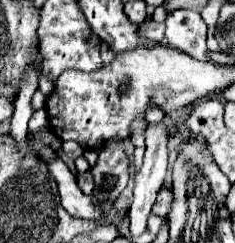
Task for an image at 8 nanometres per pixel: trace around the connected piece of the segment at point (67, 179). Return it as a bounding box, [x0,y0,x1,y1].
[41,159,107,225]

